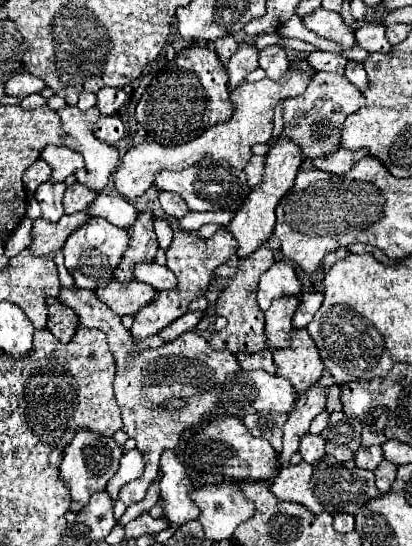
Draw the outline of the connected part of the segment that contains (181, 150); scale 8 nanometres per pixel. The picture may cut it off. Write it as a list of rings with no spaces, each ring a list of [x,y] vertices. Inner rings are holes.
[[[287,70],[279,82],[273,82],[269,78],[263,78],[259,82],[243,80],[243,84],[239,84],[239,88],[235,88],[231,92],[231,102],[235,104],[235,114],[229,122],[213,124],[211,128],[201,132],[201,136],[191,138],[191,142],[185,142],[185,144],[163,146],[159,142],[143,142],[135,148],[129,148],[115,170],[115,176],[113,176],[115,190],[125,198],[137,198],[147,188],[153,186],[153,180],[161,170],[181,170],[181,168],[187,168],[191,164],[197,164],[203,158],[225,158],[235,168],[243,170],[245,164],[249,162],[249,158],[253,156],[251,146],[259,144],[259,142],[267,144],[271,138],[275,104],[279,100],[303,94],[307,84],[309,84],[309,78],[297,70]]]

